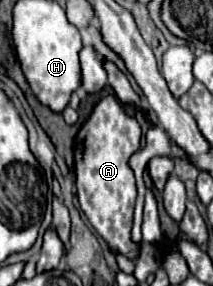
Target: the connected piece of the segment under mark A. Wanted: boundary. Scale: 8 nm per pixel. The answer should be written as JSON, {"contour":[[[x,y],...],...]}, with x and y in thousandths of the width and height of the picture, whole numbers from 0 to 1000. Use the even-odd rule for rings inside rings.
{"contour":[[[502,332],[446,367],[352,479],[352,612],[380,738],[399,738],[418,780],[502,843],[512,871],[606,906],[643,906],[662,878],[662,850],[615,836],[643,647],[606,584],[606,549],[662,514],[662,472],[653,423],[587,395],[577,360],[540,332]]]}

